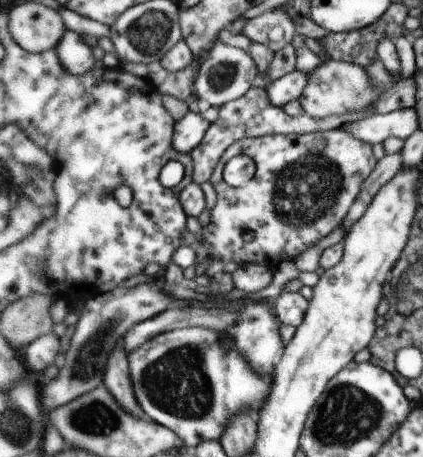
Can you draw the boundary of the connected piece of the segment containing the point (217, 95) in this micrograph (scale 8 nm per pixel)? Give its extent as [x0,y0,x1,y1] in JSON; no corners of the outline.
[194,42,258,106]

